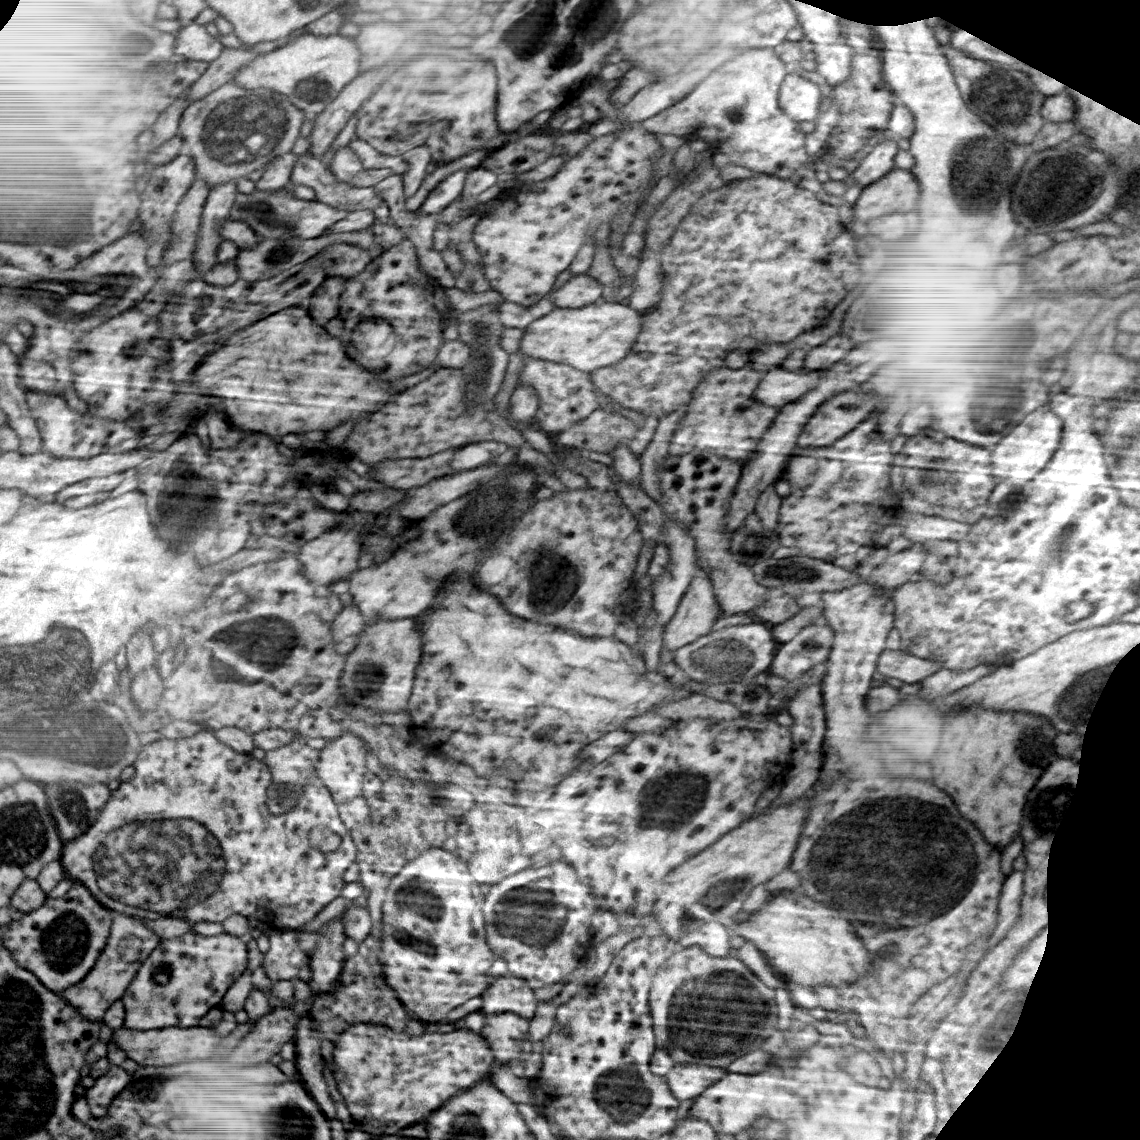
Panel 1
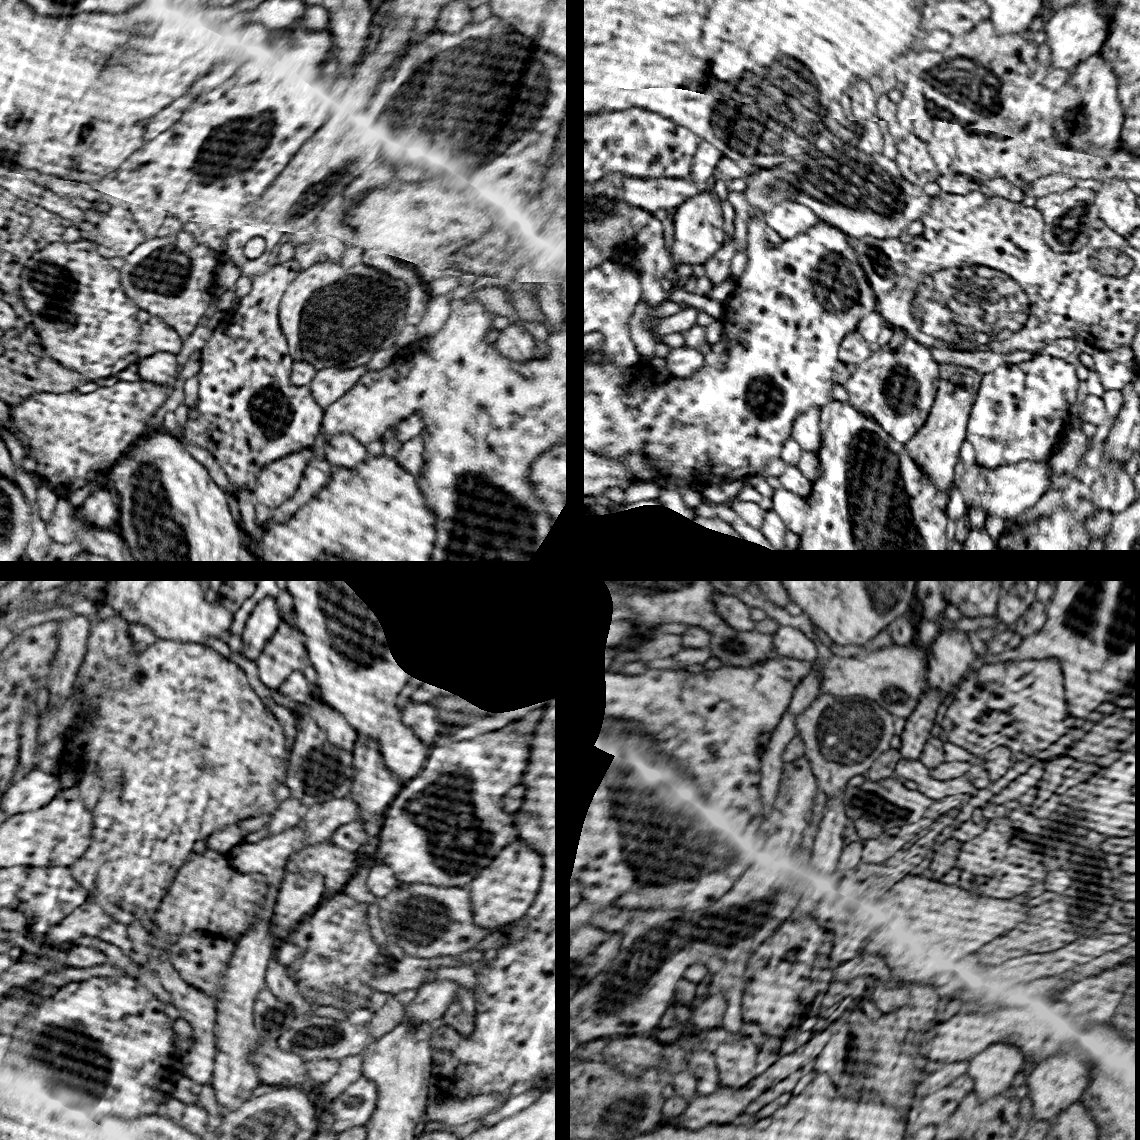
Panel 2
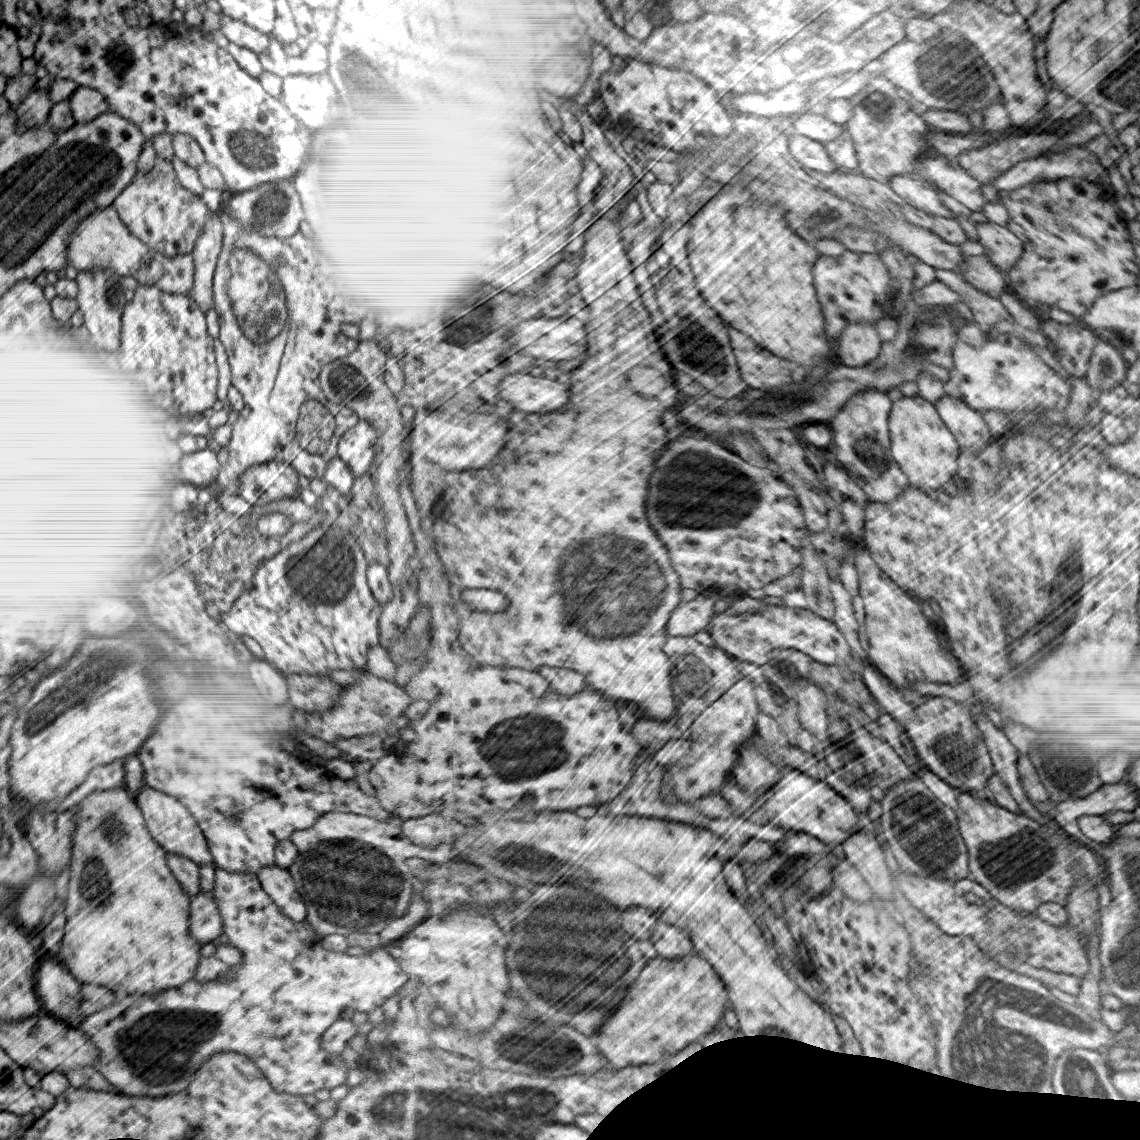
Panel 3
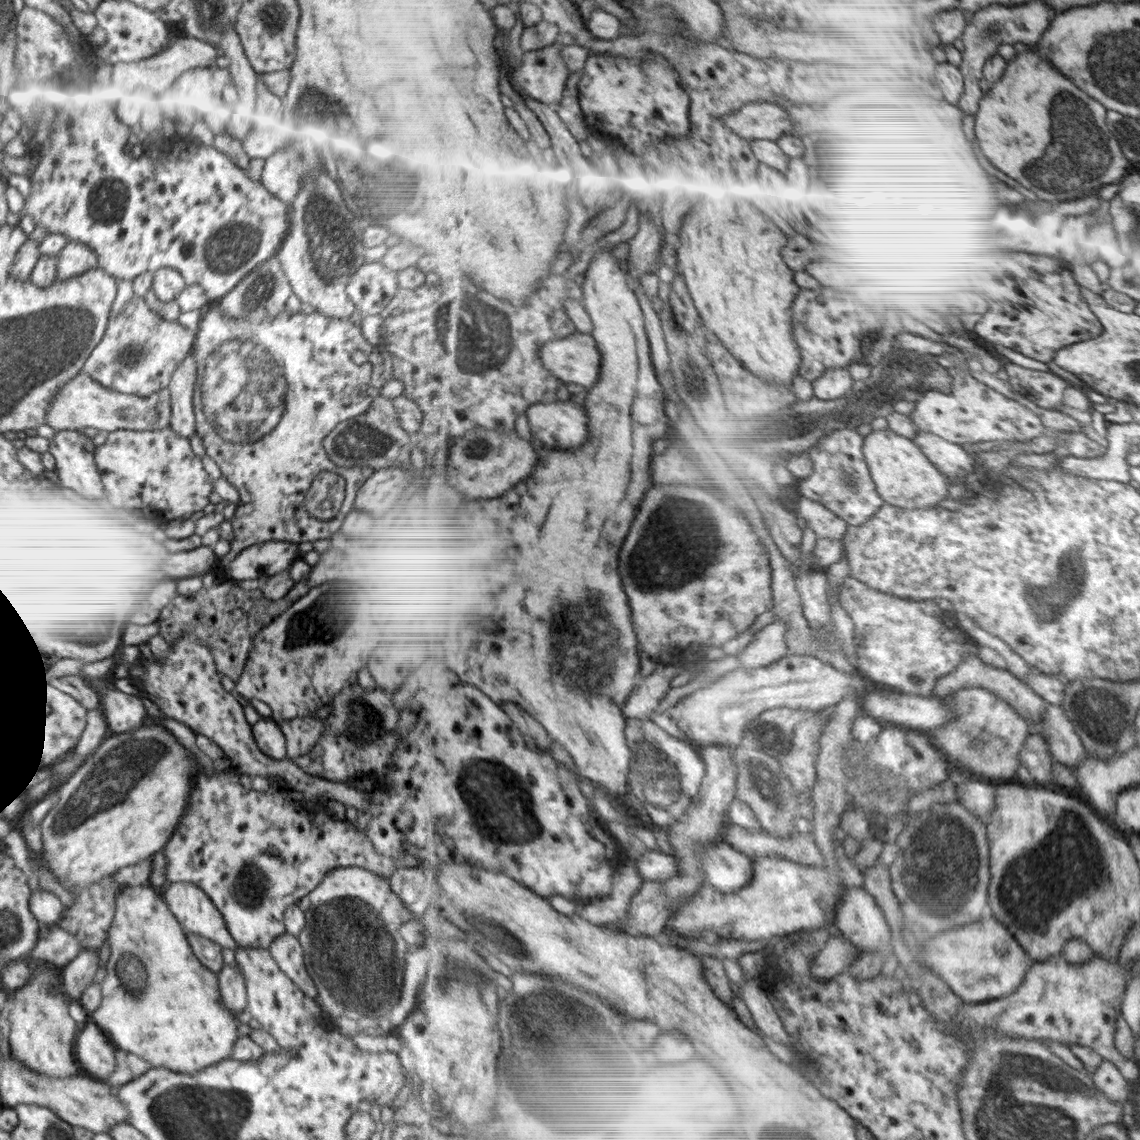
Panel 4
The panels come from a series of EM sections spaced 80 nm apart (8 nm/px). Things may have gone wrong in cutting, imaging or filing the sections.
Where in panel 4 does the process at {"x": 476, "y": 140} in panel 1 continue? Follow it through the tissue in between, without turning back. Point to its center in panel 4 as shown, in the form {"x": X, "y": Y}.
{"x": 1041, "y": 312}

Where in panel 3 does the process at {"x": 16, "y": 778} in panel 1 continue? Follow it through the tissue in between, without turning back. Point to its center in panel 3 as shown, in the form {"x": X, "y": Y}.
{"x": 313, "y": 101}

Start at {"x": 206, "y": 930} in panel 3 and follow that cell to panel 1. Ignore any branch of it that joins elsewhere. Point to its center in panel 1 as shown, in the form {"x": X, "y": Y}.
{"x": 692, "y": 1135}

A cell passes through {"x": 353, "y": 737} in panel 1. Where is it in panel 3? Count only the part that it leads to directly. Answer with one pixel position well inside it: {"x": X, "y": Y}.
{"x": 357, "y": 448}

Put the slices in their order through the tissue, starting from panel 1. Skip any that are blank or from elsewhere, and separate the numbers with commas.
1, 2, 4, 3

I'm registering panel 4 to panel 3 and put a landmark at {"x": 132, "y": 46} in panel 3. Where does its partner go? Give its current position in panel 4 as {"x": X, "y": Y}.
{"x": 123, "y": 185}

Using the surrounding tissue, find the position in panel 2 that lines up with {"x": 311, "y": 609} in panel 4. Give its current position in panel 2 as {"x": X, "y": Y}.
{"x": 43, "y": 293}

